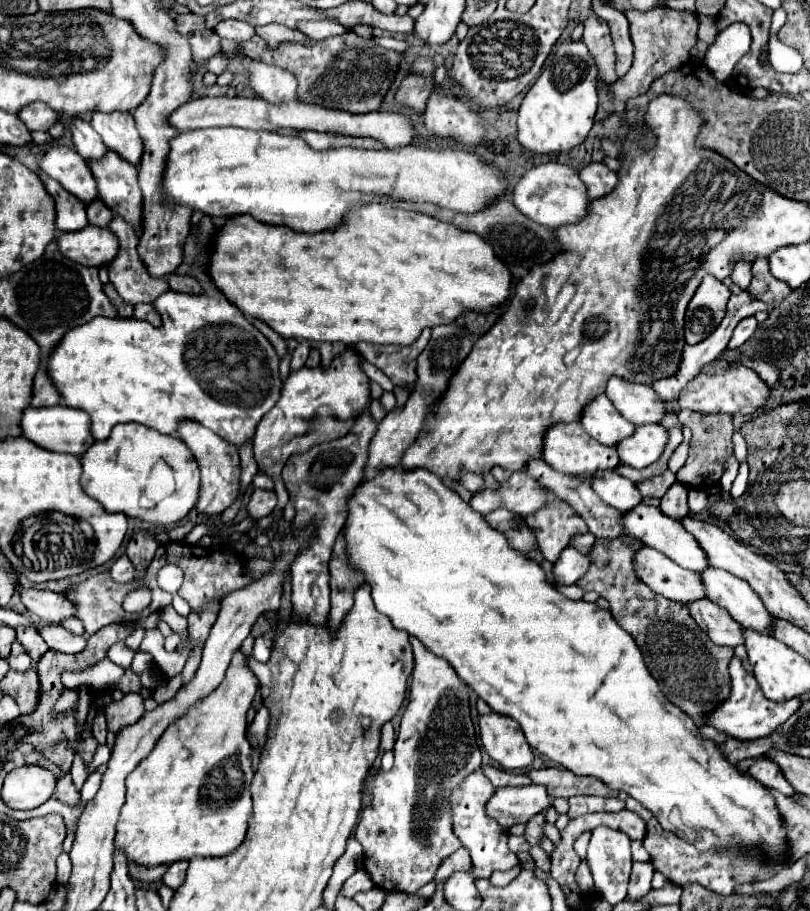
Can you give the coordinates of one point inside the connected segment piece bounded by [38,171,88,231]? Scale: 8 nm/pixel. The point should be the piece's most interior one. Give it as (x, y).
(70, 215)

